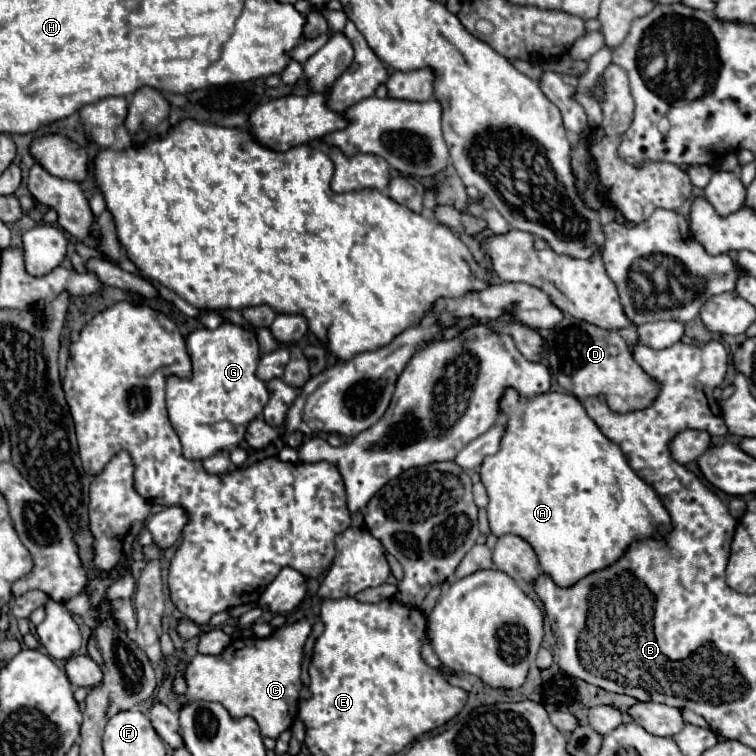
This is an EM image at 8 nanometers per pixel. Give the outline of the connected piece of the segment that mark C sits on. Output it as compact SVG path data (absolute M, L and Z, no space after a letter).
M301 619L287 623L273 631L271 637L259 639L259 637L245 637L239 641L233 641L223 653L219 655L195 655L193 661L187 667L187 703L193 701L215 701L221 703L231 717L253 717L263 737L277 739L287 727L293 725L297 719L297 703L299 703L299 691L303 687L301 683L301 663L303 663L303 645L311 633L311 621Z

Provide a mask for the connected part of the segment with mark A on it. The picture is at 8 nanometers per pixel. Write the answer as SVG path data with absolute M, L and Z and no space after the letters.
M507 387L499 401L499 411L507 415L501 449L485 457L479 469L481 483L489 495L489 527L497 537L505 533L523 537L537 553L541 569L549 573L557 585L573 585L581 577L611 565L635 539L653 535L661 539L671 531L669 513L657 493L637 477L621 449L601 433L577 397L547 391L527 399L521 397L517 389Z

